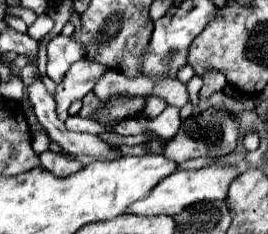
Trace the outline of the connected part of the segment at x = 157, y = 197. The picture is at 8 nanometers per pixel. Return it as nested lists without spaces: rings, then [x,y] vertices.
[[[220,165],[202,167],[202,169],[196,169],[196,171],[176,171],[170,177],[164,177],[150,191],[148,197],[128,205],[126,213],[130,213],[130,215],[144,215],[144,217],[152,217],[152,215],[178,215],[182,209],[186,209],[192,203],[226,199],[228,187],[230,187],[230,183],[232,183],[232,179],[236,175],[238,175],[236,167],[220,167]]]

